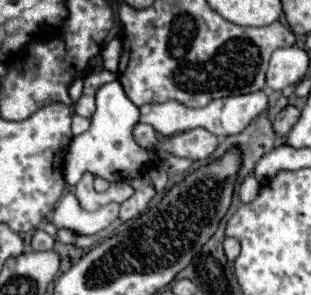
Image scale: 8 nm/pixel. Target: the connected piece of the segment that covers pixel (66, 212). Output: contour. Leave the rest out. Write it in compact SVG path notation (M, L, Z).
M63 194L61 200L55 206L55 214L53 214L53 224L57 228L69 228L75 234L97 234L99 230L107 228L119 214L119 204L111 202L95 212L85 212L75 194Z

